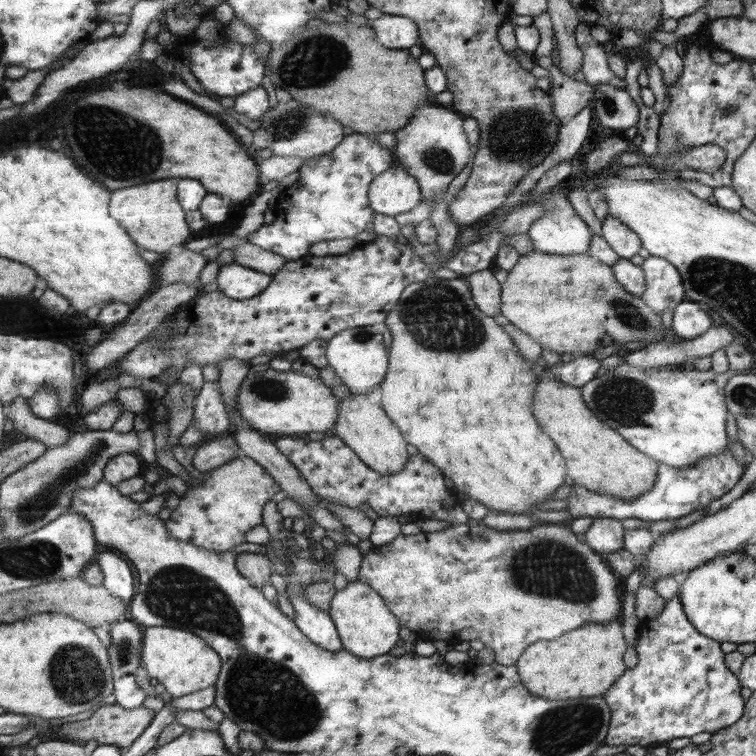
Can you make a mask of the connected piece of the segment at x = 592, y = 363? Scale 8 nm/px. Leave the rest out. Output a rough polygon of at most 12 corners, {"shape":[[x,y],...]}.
{"shape":[[594,354],[547,367],[556,381],[582,388],[600,374]]}

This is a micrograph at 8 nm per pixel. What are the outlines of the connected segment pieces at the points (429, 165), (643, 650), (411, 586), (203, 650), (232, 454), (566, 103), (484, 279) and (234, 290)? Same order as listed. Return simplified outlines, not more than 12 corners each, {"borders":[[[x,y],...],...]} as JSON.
{"borders":[[[428,102],[394,132],[396,165],[432,202],[439,250],[460,228],[448,184],[470,162],[462,116]],[[679,594],[602,696],[605,744],[735,723],[743,686]],[[480,519],[372,547],[368,583],[418,638],[535,642],[620,616],[566,523]],[[142,629],[141,666],[171,698],[215,684],[220,655],[199,635]],[[231,435],[198,447],[192,466],[208,472],[238,456]],[[534,56],[550,71],[549,92],[559,121],[586,108],[597,85],[566,76],[552,56]],[[488,269],[468,274],[476,306],[490,317],[501,310],[500,286]],[[233,262],[219,268],[215,285],[246,300],[271,284],[262,274]]]}

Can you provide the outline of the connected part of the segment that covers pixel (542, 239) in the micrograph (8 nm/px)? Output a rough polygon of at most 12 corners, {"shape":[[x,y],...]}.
{"shape":[[567,196],[537,201],[545,212],[527,232],[533,250],[587,254],[593,236]]}

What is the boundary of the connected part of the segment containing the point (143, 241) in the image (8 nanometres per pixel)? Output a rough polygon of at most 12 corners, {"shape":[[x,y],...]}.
{"shape":[[174,180],[122,188],[112,214],[164,255],[192,234]]}

